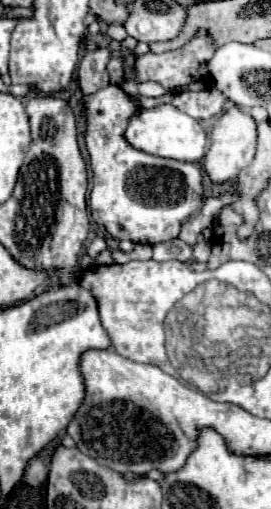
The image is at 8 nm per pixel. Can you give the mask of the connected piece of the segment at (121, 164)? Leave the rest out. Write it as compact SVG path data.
M107 85L105 89L99 89L97 93L85 97L87 105L87 133L85 133L85 145L91 159L91 171L93 171L93 189L89 195L89 209L91 217L97 225L103 225L107 233L121 241L129 239L133 243L147 243L157 245L169 239L175 239L179 235L181 225L191 219L203 205L203 183L201 183L201 165L199 163L183 163L175 159L163 159L149 155L145 151L135 149L125 137L125 129L129 121L139 113L137 103L133 97L129 97L121 87Z

